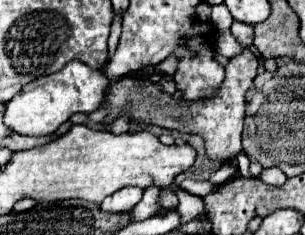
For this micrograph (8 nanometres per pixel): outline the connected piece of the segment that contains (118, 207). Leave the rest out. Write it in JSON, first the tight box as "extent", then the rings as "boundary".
{"extent":[101,188,143,212],"boundary":[[[121,188],[115,194],[111,194],[109,198],[105,198],[101,202],[101,210],[103,212],[131,212],[133,206],[141,200],[143,190],[141,188]]]}

